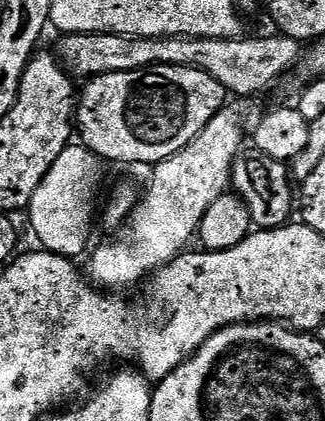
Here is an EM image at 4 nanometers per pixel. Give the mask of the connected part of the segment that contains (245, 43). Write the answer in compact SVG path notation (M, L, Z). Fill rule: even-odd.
M115 33L62 34L59 58L62 67L81 81L107 73L131 73L135 69L147 69L155 65L175 65L199 69L215 77L215 81L219 81L219 85L223 85L230 96L257 95L267 90L272 83L279 82L296 63L298 66L303 55L303 47L298 40L280 33L272 34L261 35L258 39L188 39L185 35L139 37Z

